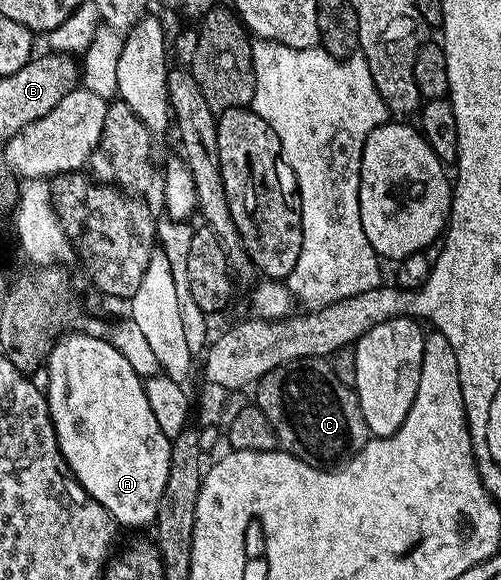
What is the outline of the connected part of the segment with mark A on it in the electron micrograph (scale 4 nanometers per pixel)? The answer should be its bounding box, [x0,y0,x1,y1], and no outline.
[45,330,171,529]

